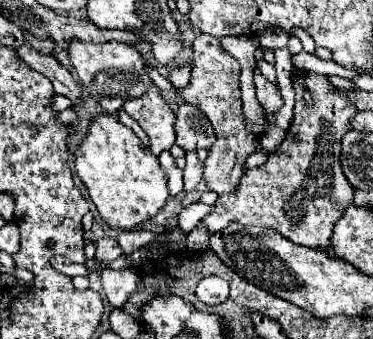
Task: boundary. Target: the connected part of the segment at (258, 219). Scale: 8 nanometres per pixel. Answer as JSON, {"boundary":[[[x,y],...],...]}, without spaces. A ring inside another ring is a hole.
{"boundary":[[[305,73],[293,81],[295,106],[293,125],[281,147],[269,155],[263,167],[249,169],[237,191],[223,195],[215,203],[215,211],[203,217],[209,233],[225,229],[231,221],[243,225],[259,225],[279,231],[297,245],[311,249],[331,249],[331,235],[345,207],[353,205],[353,187],[345,179],[339,163],[341,137],[349,131],[349,121],[357,109],[347,97],[341,97],[323,75]],[[303,89],[313,93],[313,107],[305,107]]]}

